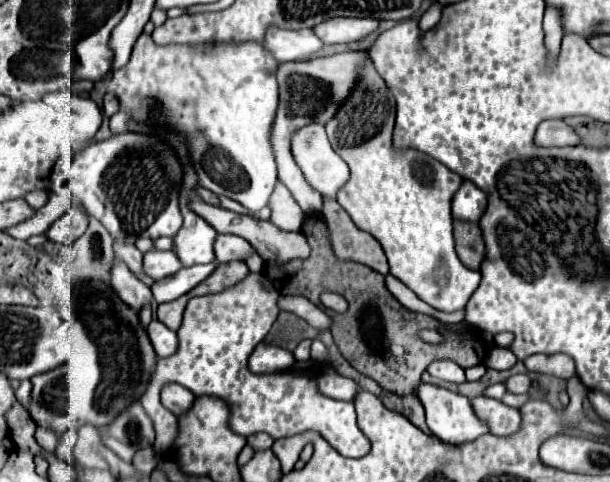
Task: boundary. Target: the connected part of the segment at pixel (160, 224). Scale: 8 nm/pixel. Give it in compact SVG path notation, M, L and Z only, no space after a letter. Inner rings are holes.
M123 133L101 143L91 143L77 155L71 165L69 189L105 225L113 239L173 237L183 221L177 205L181 177L181 165L165 143L151 135Z

